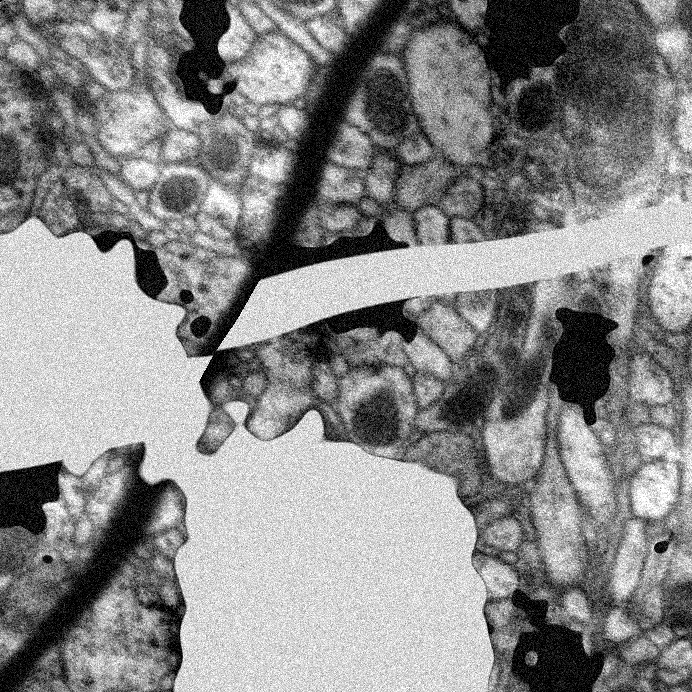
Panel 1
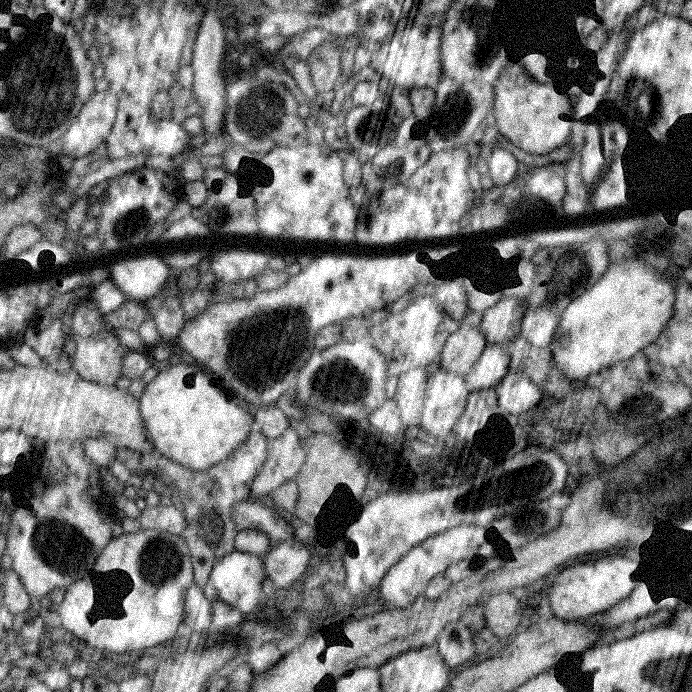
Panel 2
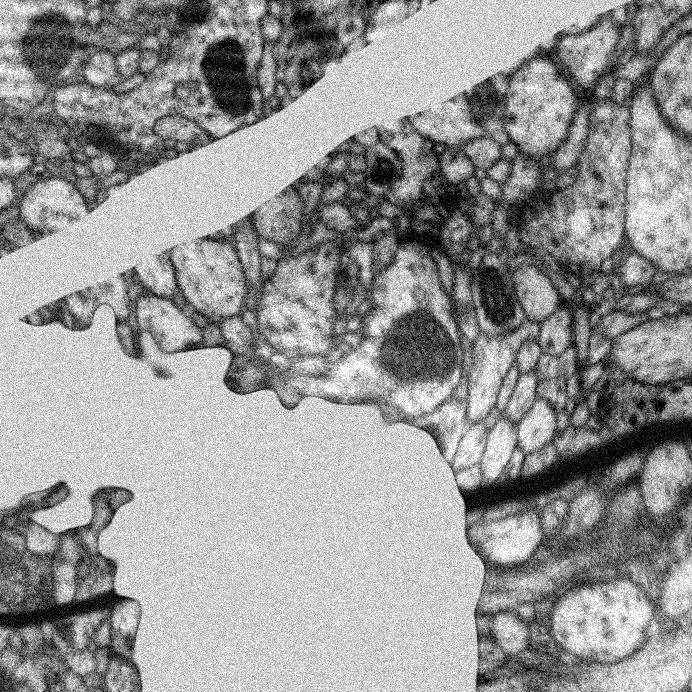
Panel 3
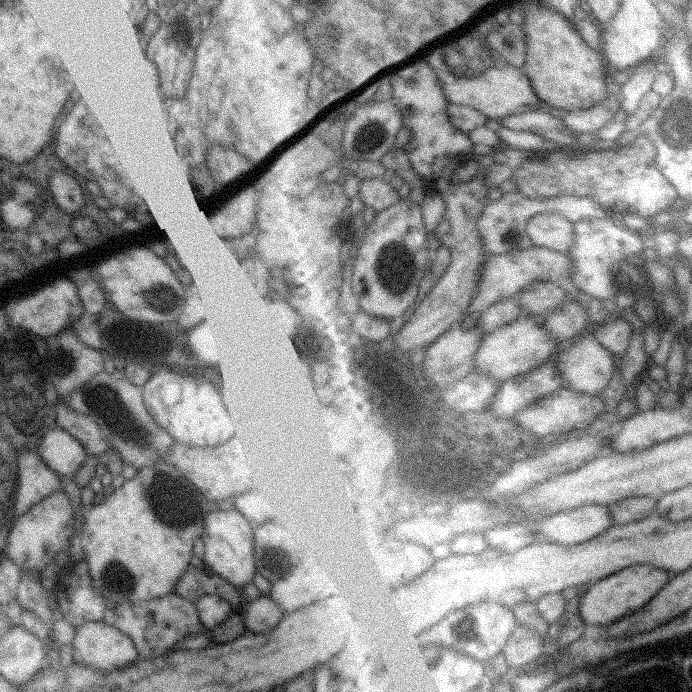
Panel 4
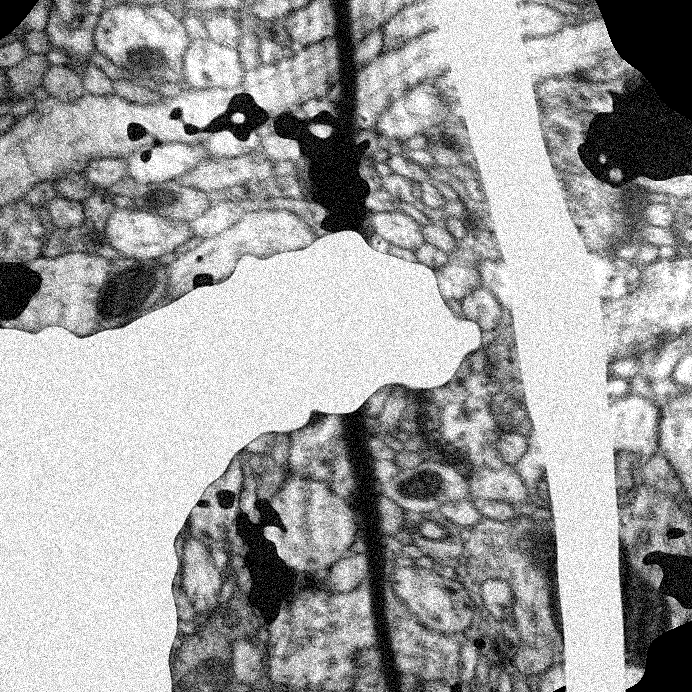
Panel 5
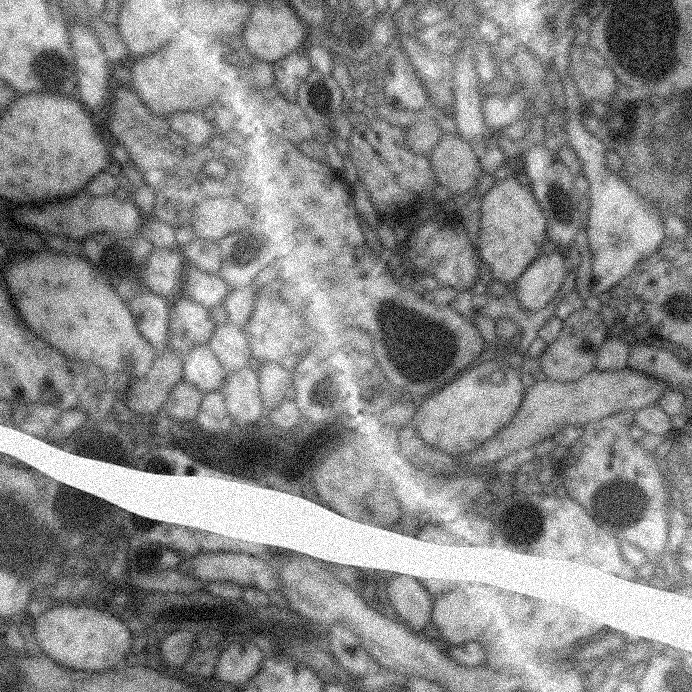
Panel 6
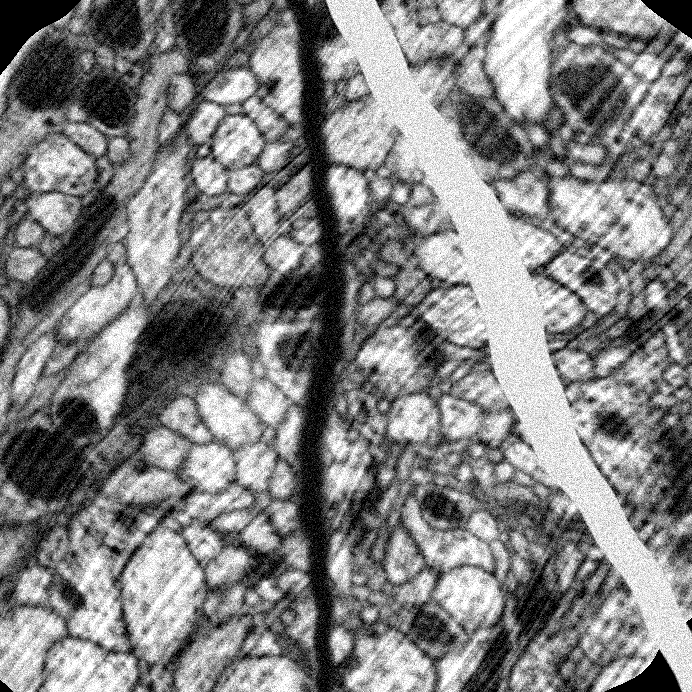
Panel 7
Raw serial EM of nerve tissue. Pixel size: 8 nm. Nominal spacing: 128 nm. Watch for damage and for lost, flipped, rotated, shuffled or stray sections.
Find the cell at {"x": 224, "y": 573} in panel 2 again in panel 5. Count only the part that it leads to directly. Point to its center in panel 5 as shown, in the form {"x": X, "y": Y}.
{"x": 143, "y": 236}

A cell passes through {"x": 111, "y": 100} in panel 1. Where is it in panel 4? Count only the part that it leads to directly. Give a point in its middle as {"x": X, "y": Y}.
{"x": 478, "y": 79}

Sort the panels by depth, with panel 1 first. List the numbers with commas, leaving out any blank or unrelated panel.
1, 2, 6, 7, 3, 4, 5

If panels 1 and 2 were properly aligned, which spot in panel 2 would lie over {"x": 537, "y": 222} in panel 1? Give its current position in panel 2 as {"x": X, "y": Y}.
{"x": 533, "y": 467}

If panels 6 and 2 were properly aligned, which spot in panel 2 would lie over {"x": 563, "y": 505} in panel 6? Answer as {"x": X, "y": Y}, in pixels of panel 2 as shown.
{"x": 120, "y": 544}

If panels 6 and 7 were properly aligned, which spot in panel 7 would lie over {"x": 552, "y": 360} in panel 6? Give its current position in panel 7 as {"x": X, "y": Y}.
{"x": 410, "y": 168}

